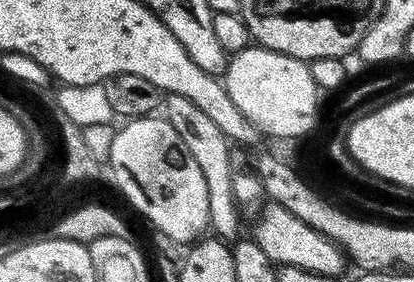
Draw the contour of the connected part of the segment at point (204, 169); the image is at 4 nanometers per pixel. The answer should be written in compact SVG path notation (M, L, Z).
M167 95L165 117L169 121L169 125L173 125L173 129L177 129L177 137L181 137L189 157L193 157L193 161L197 161L201 173L205 173L205 185L209 189L210 230L224 240L234 240L240 234L238 231L241 207L234 197L232 174L229 167L233 149L225 137L225 133L221 133L220 127L198 105L193 105L193 101L189 101L189 97Z

